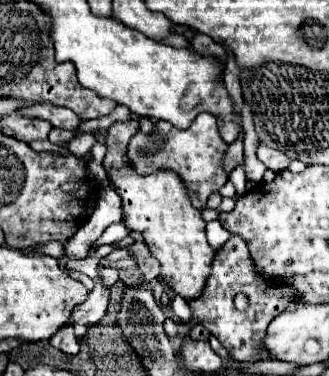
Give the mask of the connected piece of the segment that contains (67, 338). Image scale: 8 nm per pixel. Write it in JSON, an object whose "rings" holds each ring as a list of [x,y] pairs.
{"rings":[[[71,323],[63,325],[63,327],[49,339],[49,343],[51,343],[55,349],[59,349],[59,351],[63,351],[63,353],[69,353],[69,355],[75,355],[75,353],[79,351],[79,341],[77,341],[77,337],[75,337],[75,333],[73,333],[73,325],[71,325]]]}

